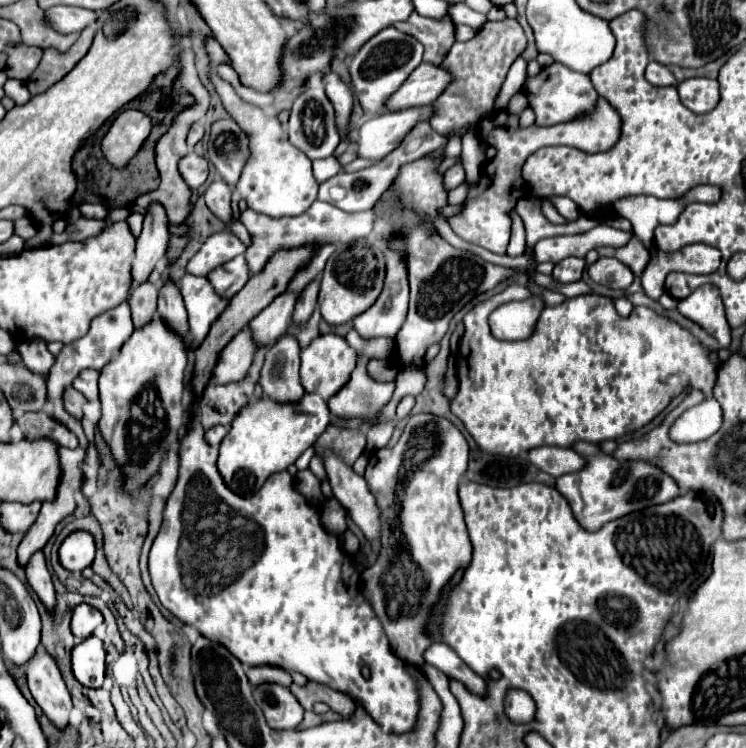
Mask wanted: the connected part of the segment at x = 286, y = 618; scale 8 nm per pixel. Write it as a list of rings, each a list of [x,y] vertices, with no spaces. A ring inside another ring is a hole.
[[[188,406],[188,430],[180,440],[176,486],[166,502],[164,522],[148,558],[152,584],[162,606],[180,622],[194,626],[204,638],[228,648],[246,668],[276,666],[300,672],[312,682],[348,694],[386,732],[412,732],[420,712],[418,680],[390,652],[384,628],[360,592],[360,574],[338,536],[324,528],[320,506],[310,504],[296,490],[288,472],[272,474],[256,496],[236,496],[222,484],[216,468],[218,452],[212,452],[204,440],[204,428],[196,418],[194,408]],[[362,666],[370,666],[370,678],[360,674]]]

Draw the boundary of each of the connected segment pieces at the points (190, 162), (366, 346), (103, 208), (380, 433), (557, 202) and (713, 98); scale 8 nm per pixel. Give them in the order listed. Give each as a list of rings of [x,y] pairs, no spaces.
[[[190,152],[180,160],[180,174],[188,182],[192,190],[200,188],[208,178],[208,160],[204,156],[198,156]]]
[[[350,330],[346,334],[346,340],[356,352],[362,352],[366,358],[386,358],[394,350],[394,340],[390,340],[390,338],[364,340],[356,334],[356,330]]]
[[[82,204],[80,212],[86,218],[100,218],[100,220],[104,220],[104,218],[108,218],[110,208],[106,204]]]
[[[386,420],[384,424],[376,424],[376,428],[368,428],[366,436],[368,436],[368,446],[366,450],[368,452],[376,452],[380,448],[384,448],[392,436],[392,430],[394,430],[394,422],[392,420]]]
[[[548,196],[548,200],[552,202],[552,206],[568,220],[576,220],[580,216],[580,208],[576,204],[572,204],[572,200],[568,200],[566,196]]]
[[[690,78],[678,84],[680,100],[686,108],[690,108],[694,114],[706,114],[716,108],[720,100],[718,80],[710,78]]]

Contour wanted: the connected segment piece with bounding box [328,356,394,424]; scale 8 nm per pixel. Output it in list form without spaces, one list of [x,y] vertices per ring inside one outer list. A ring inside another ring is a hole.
[[[358,356],[358,364],[352,372],[352,378],[344,388],[328,400],[330,412],[336,418],[360,418],[366,422],[376,422],[376,416],[382,412],[382,408],[390,402],[394,384],[382,384],[376,382],[368,370],[366,370],[366,358]]]

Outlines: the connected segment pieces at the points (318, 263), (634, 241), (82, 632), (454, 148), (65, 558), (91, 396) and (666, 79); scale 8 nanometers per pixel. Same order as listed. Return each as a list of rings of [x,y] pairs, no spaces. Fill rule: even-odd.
[[[326,244],[324,248],[320,248],[320,252],[316,252],[316,256],[312,258],[312,264],[308,264],[308,268],[304,268],[304,272],[300,272],[300,276],[296,276],[296,280],[292,280],[288,290],[292,290],[292,288],[300,290],[306,284],[310,284],[324,270],[324,264],[332,252],[334,252],[334,244]]]
[[[632,236],[630,242],[622,248],[598,248],[598,254],[600,256],[614,256],[618,258],[620,262],[624,262],[636,276],[642,274],[644,266],[648,264],[650,256],[648,256],[648,250],[644,248],[644,244],[640,242],[638,236]]]
[[[80,604],[76,606],[76,612],[72,614],[72,634],[80,640],[92,636],[92,632],[96,630],[96,626],[102,624],[102,614],[88,606],[88,604]]]
[[[452,136],[450,142],[446,144],[446,156],[448,156],[448,158],[454,158],[454,160],[460,164],[460,162],[462,162],[462,160],[460,160],[460,150],[462,150],[460,138],[458,138],[458,136]]]
[[[76,530],[62,542],[59,561],[70,572],[82,572],[94,560],[94,538],[90,532]]]
[[[84,370],[84,372],[80,372],[80,376],[74,380],[72,386],[74,386],[80,394],[84,394],[88,400],[96,400],[96,398],[98,398],[98,384],[96,384],[98,376],[100,376],[100,372],[96,372],[96,370]]]
[[[650,62],[646,68],[646,80],[654,86],[676,86],[678,80],[668,70],[668,66],[662,66],[658,62]]]

